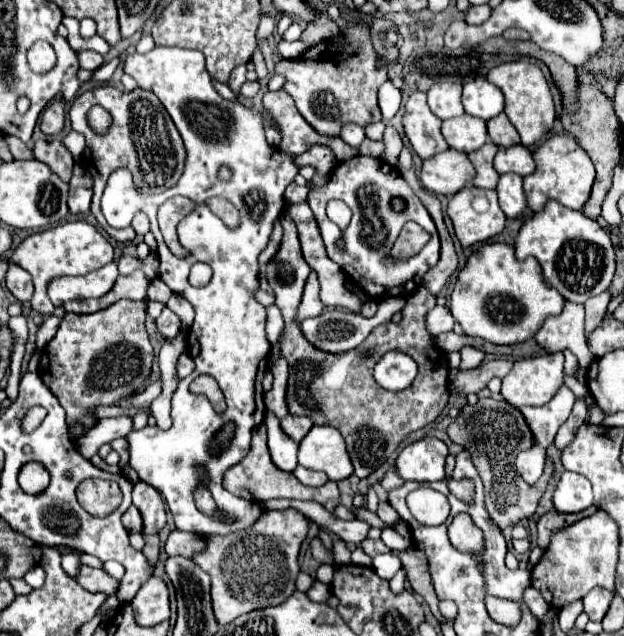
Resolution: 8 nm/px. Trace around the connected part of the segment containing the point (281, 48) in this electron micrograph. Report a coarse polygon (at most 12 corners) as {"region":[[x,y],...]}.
{"region":[[278,42],[282,58],[304,54],[304,42]]}

